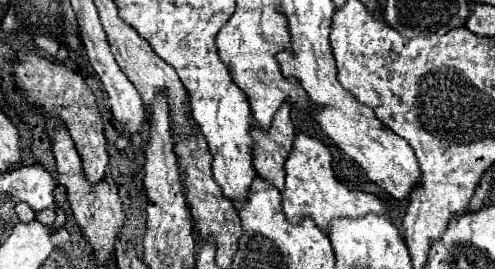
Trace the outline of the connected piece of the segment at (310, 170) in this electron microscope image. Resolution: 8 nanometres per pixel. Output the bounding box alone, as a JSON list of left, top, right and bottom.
[281,133,387,229]

